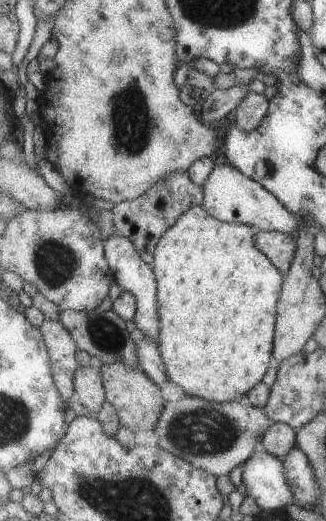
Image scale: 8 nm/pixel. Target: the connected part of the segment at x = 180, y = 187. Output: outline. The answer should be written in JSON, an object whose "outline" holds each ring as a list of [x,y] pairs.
{"outline":[[[188,171],[186,173],[177,173],[168,181],[160,182],[150,192],[138,198],[138,201],[127,201],[116,205],[113,209],[114,225],[112,231],[116,235],[132,240],[132,243],[142,254],[143,260],[154,266],[157,249],[166,232],[171,230],[185,213],[204,204],[205,188],[198,187]]]}

